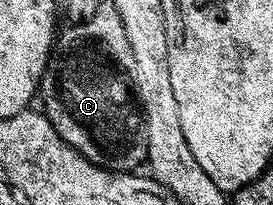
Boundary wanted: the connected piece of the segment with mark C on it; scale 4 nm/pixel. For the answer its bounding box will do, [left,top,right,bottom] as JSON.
[40,22,148,172]

